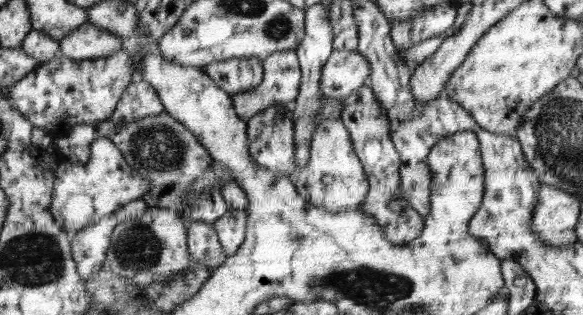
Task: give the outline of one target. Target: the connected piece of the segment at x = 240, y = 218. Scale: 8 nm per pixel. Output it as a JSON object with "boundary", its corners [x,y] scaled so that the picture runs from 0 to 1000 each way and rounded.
{"boundary":[[[393,663],[365,714],[391,816],[401,813],[407,787],[419,768],[424,698],[422,667]]]}

